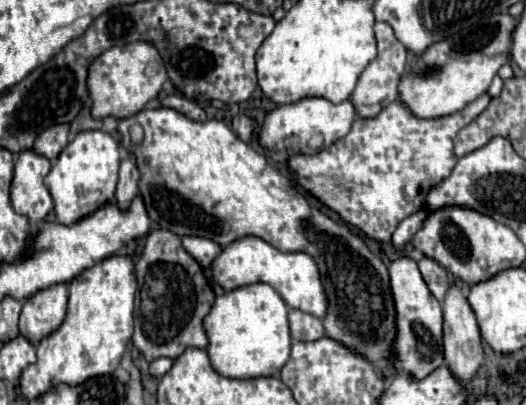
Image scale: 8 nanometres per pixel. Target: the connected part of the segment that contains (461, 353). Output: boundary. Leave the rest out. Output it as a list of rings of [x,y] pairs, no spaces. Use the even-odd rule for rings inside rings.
[[[458,285],[448,287],[446,299],[442,303],[442,311],[444,311],[444,359],[452,369],[452,373],[460,377],[460,381],[470,381],[482,363],[484,349],[482,349],[482,337],[476,315]]]

